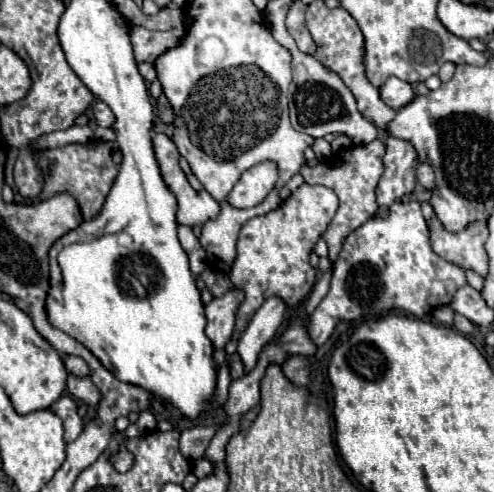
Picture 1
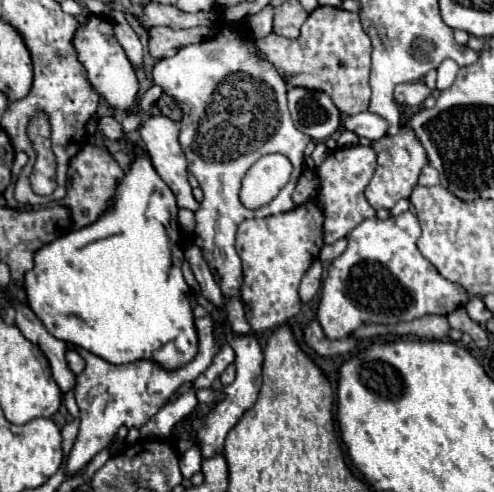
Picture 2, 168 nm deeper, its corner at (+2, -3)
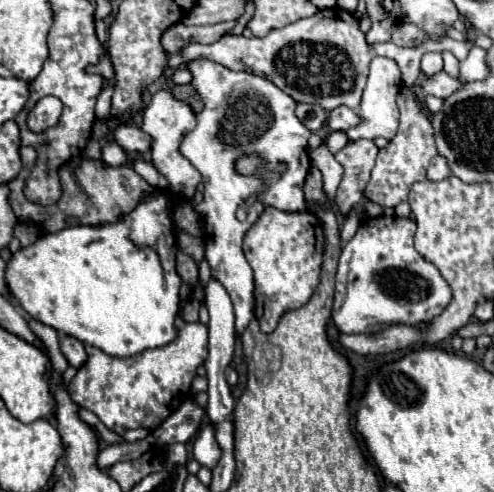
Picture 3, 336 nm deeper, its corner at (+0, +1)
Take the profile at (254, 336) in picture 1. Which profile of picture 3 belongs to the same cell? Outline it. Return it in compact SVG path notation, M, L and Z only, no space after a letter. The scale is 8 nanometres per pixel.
M211 425L201 427L201 431L193 443L193 455L207 469L213 469L217 465L221 453L219 453L219 445L215 441L215 433L213 433Z

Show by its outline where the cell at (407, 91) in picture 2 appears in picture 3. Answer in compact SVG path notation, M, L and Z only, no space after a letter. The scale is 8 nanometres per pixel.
M441 71L441 73L437 73L437 75L433 75L433 77L425 77L421 83L419 83L419 87L421 87L421 91L425 93L425 95L435 95L435 97L443 97L443 99L447 99L447 97L451 97L455 91L459 91L459 89L463 89L463 81L459 81L457 77L451 77L449 73L445 73L445 71Z

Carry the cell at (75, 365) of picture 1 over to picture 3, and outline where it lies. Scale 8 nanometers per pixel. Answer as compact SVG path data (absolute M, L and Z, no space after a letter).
M61 335L59 337L59 345L61 345L61 353L65 355L65 359L69 361L69 365L73 365L75 369L83 365L83 361L87 359L85 355L85 345L69 335Z

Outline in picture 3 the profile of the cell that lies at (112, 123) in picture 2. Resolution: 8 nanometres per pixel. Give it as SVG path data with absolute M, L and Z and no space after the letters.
M115 125L113 139L127 153L147 153L151 147L151 137L145 131L141 131L137 125Z

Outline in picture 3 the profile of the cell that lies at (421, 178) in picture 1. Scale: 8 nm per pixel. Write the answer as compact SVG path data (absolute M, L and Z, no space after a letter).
M443 155L433 157L431 163L429 163L429 169L427 169L427 179L429 181L441 181L441 179L445 179L449 175L451 175L451 169L447 165L447 159Z

